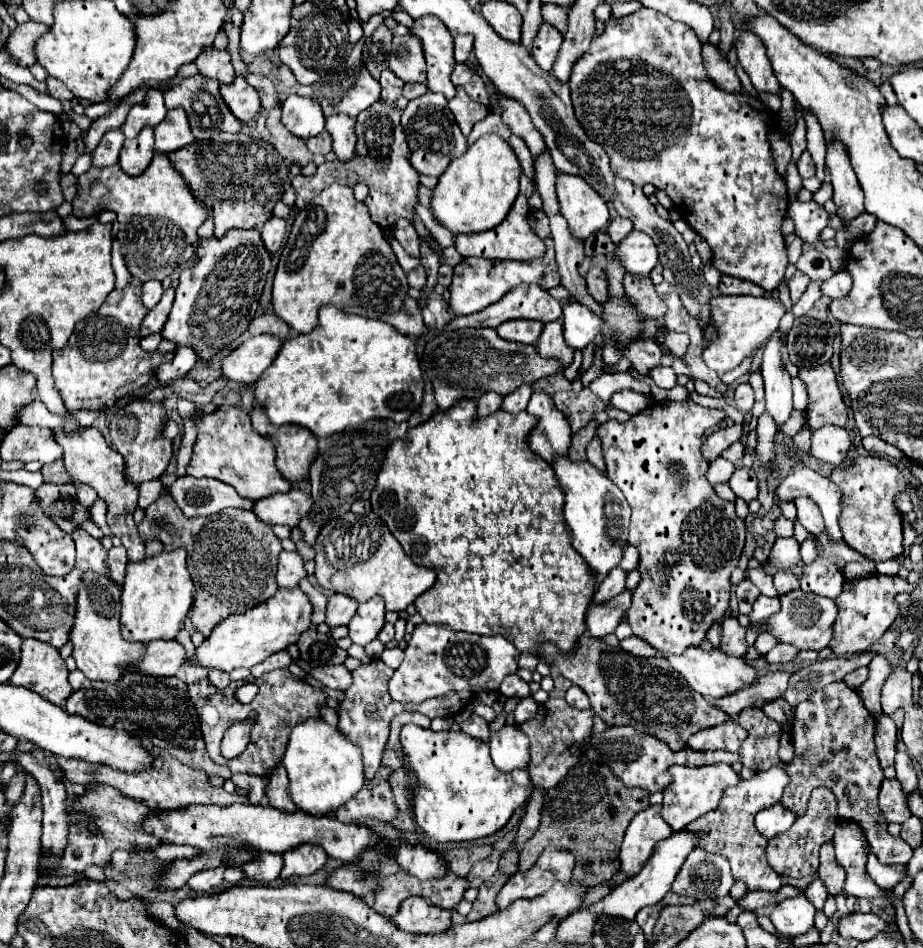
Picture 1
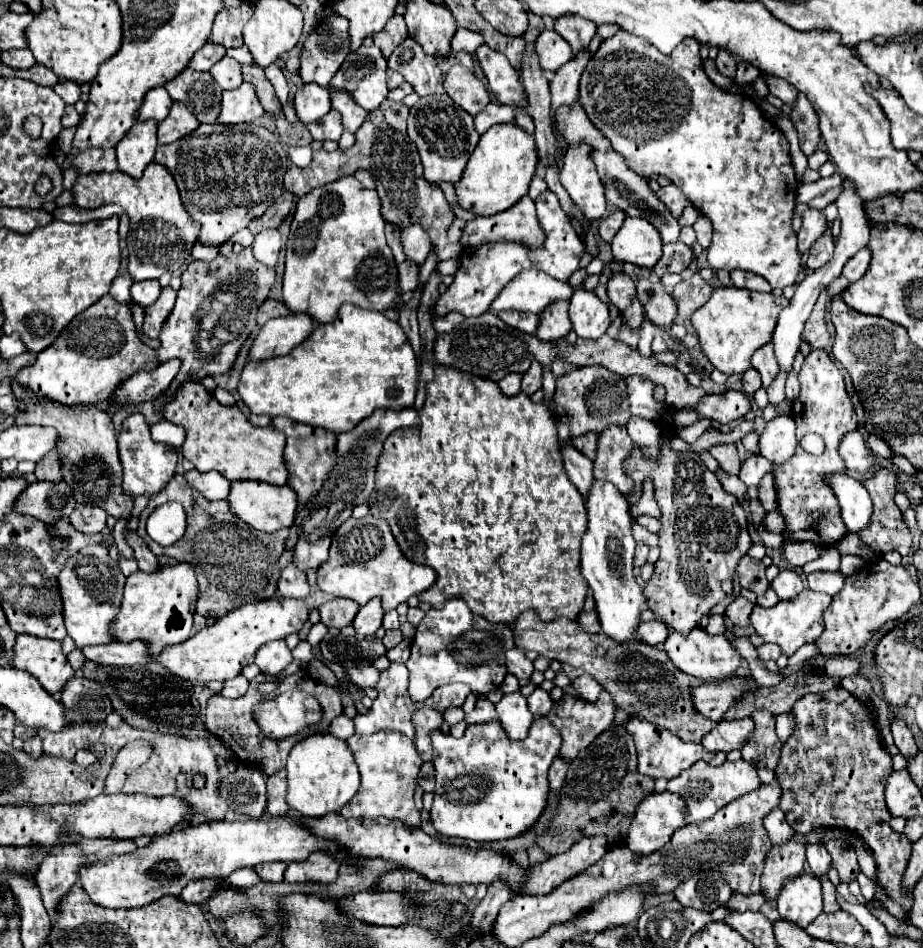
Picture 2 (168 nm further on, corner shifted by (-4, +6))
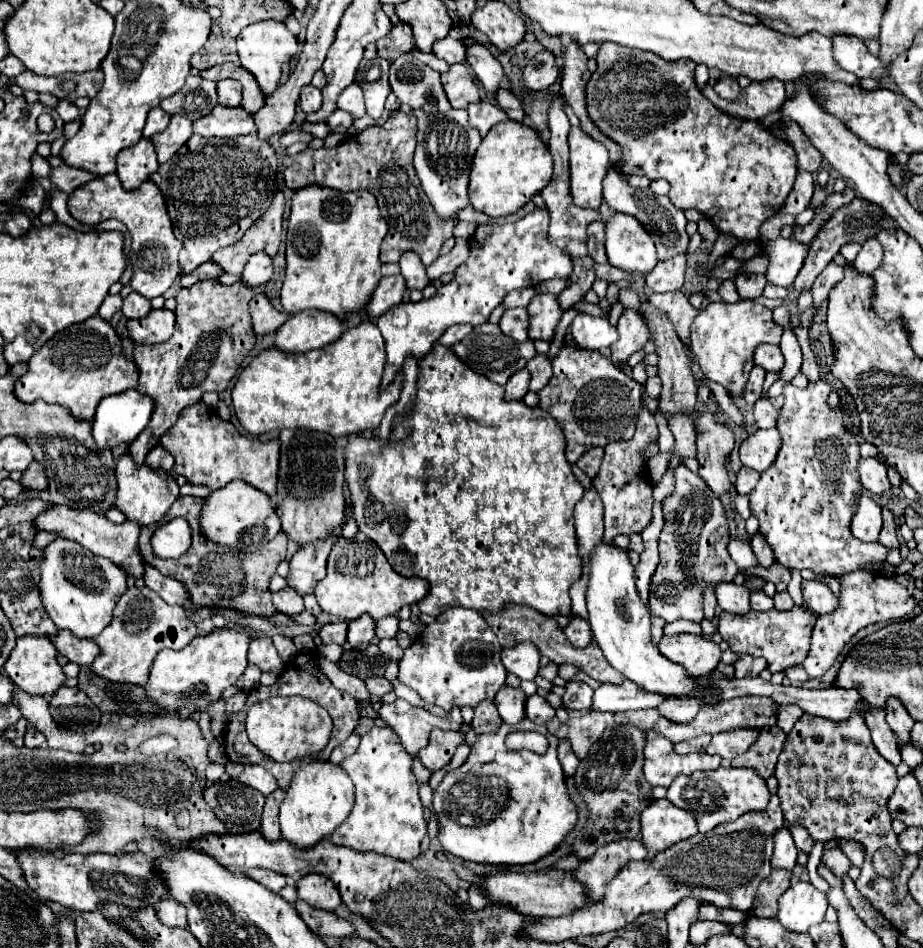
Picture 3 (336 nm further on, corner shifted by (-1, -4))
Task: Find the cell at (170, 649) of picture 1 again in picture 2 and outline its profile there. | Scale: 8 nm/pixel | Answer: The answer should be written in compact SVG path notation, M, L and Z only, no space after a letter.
M142 640L88 646L82 652L88 660L94 660L102 666L138 666L152 662L152 656L148 654L148 644Z

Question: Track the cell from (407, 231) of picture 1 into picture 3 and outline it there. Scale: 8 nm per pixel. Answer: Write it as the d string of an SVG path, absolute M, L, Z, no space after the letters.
M407 252L401 256L401 274L405 278L405 284L409 290L423 290L427 284L429 284L429 278L427 278L427 272L425 272L425 266L421 264L421 260L417 260L417 254L415 252Z

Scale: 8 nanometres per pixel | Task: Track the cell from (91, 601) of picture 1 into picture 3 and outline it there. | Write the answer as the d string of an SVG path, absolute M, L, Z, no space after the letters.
M57 538L43 548L43 560L39 562L41 578L39 592L43 606L55 626L69 628L81 638L95 638L109 624L117 600L127 590L127 576L111 560L93 556L93 552L81 548L81 544Z

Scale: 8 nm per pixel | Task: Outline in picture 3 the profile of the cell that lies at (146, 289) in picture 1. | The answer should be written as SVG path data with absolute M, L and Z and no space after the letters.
M131 292L125 300L123 300L123 308L121 308L125 318L143 318L151 312L151 304L149 300L145 300L145 296L141 296L139 292Z

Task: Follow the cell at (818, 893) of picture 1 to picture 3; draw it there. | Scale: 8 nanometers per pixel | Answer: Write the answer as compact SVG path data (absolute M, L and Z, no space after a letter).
M787 824L795 844L797 844L797 850L803 850L803 852L811 852L811 846L813 846L813 840L809 836L809 832L805 828L801 828L799 824Z

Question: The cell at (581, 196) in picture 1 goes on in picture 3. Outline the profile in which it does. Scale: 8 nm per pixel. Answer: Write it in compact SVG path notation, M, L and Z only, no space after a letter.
M581 128L569 132L571 148L571 196L581 208L599 208L603 202L601 182L609 168L607 148Z

